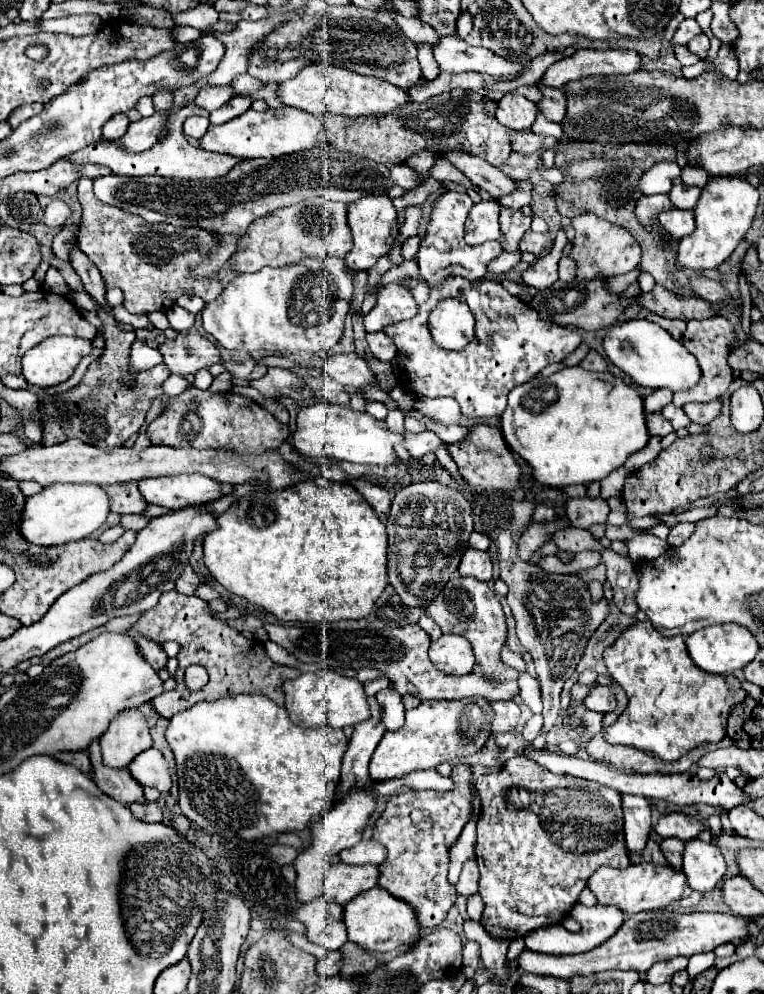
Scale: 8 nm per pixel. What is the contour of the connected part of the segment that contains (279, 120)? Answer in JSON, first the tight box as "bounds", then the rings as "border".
{"bounds":[200,106,322,158],"border":[[[290,106],[280,108],[268,108],[264,112],[246,110],[246,114],[240,114],[238,118],[232,118],[230,122],[224,122],[220,126],[212,126],[206,130],[206,134],[200,138],[200,148],[208,152],[222,152],[232,154],[236,158],[278,158],[284,154],[294,154],[300,150],[314,148],[318,142],[318,136],[322,132],[322,122],[306,114],[302,110],[294,110]]]}

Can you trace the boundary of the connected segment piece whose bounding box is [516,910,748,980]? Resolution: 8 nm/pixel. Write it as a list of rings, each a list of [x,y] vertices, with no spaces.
[[[652,910],[630,916],[620,930],[602,946],[574,956],[554,956],[554,954],[538,954],[532,950],[522,950],[516,958],[516,966],[524,972],[538,974],[538,976],[554,976],[554,978],[574,978],[586,976],[602,970],[636,970],[644,974],[652,964],[662,960],[672,960],[676,956],[694,956],[700,952],[710,952],[724,942],[740,942],[748,936],[746,922],[742,918],[730,914],[710,914],[710,912],[690,912],[678,914],[672,910]]]

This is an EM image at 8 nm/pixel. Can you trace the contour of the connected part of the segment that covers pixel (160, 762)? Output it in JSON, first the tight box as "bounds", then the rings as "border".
{"bounds":[130,748,170,792],"border":[[[148,748],[142,754],[138,754],[130,766],[130,776],[140,784],[140,786],[150,786],[156,788],[158,792],[168,792],[170,790],[170,772],[164,756],[156,748]]]}

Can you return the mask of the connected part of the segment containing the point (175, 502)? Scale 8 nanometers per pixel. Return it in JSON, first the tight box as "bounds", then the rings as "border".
{"bounds":[138,474,222,508],"border":[[[180,474],[166,478],[146,478],[138,482],[148,504],[164,508],[184,508],[214,502],[222,496],[220,484],[202,474]]]}

